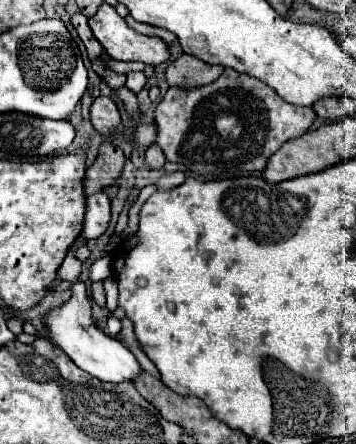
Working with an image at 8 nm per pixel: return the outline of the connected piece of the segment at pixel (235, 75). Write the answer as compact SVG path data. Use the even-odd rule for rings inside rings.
M224 68L222 76L198 90L182 92L178 88L170 88L162 102L156 106L156 126L158 126L158 138L156 144L162 148L166 160L180 162L188 170L196 174L212 174L212 176L236 176L236 172L262 172L266 168L268 158L288 140L302 136L312 122L316 120L316 114L308 106L294 106L288 104L284 98L280 98L268 84L260 82L254 76L236 72L232 68Z

